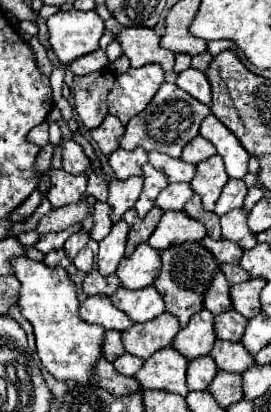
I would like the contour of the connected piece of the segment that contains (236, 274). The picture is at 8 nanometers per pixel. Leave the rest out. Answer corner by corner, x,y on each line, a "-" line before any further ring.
221,265
221,271
223,271
223,275
227,277
227,281
229,281
229,285
235,285
235,283
243,283
243,281
247,281
249,277
247,277
247,273
241,269
241,267
237,267
237,265

